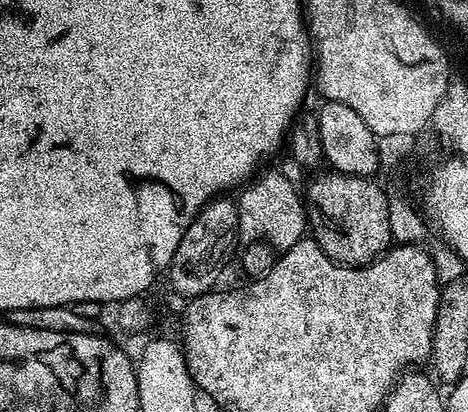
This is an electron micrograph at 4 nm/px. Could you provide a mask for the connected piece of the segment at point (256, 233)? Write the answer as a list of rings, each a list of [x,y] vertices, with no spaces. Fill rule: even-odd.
[[[271,170],[256,175],[239,193],[238,241],[242,245],[258,243],[262,238],[276,251],[284,252],[306,237],[306,203],[292,182],[283,174]],[[264,234],[264,236],[262,236]]]

